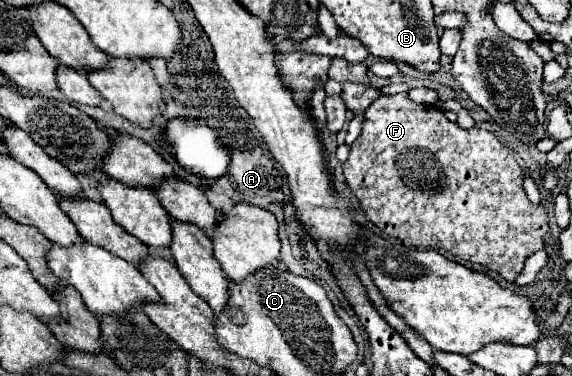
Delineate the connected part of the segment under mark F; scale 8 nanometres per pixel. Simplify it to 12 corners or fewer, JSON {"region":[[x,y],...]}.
{"region":[[407,93],[343,175],[367,219],[507,281],[547,209],[493,133]]}

